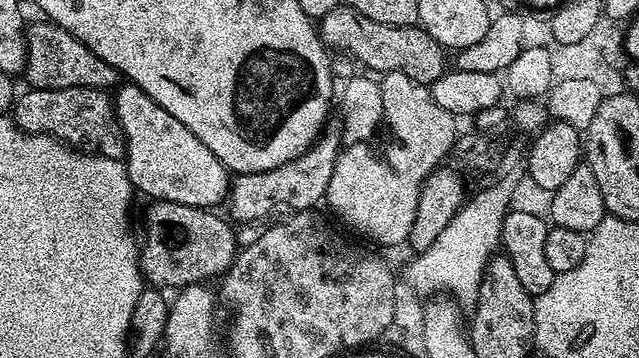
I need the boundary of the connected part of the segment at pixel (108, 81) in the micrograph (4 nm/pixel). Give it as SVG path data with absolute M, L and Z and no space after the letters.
M46 19L40 20L40 25L35 25L26 30L26 68L25 78L27 85L32 89L60 89L61 87L85 87L90 85L104 91L111 91L120 84L121 74L105 59L93 55L81 39L77 39L60 25Z

